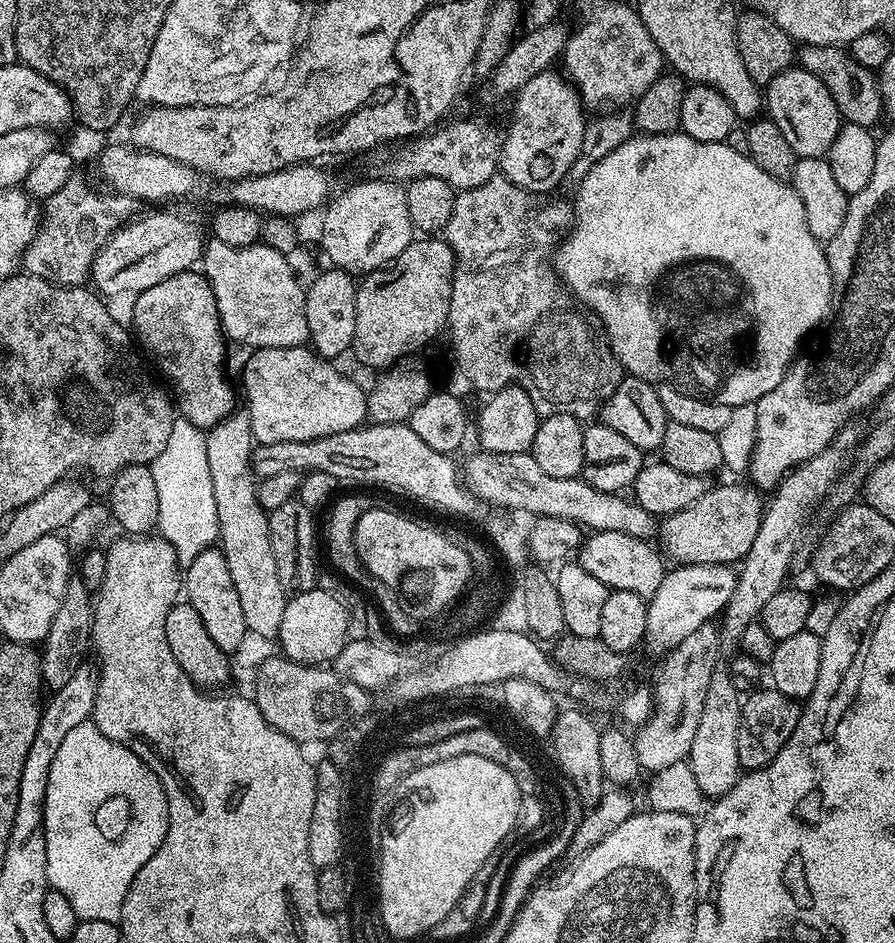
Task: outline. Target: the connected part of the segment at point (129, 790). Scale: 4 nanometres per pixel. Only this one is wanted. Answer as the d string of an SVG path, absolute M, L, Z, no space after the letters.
M94 723L79 724L66 734L54 762L44 803L46 838L46 874L48 887L62 894L74 906L77 921L105 920L116 924L122 914L122 902L142 866L162 846L168 829L168 803L159 778L126 746L106 738Z

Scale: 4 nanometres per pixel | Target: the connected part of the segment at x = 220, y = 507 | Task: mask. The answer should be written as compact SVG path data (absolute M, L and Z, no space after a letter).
M236 410L213 428L207 429L206 458L210 462L210 486L214 486L214 510L218 514L218 547L230 566L230 579L238 590L246 626L254 637L275 641L280 634L282 614L289 597L278 578L274 546L270 546L269 513L258 502L257 477L252 471L254 441L247 411Z

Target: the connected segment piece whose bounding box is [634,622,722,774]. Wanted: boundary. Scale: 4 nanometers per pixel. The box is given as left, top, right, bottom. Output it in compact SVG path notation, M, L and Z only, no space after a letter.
M709 622L698 626L683 642L678 642L671 652L663 657L660 673L654 683L652 713L645 724L635 729L634 739L638 750L638 762L645 773L655 774L675 763L689 759L694 734L702 717L711 674L721 663L720 629Z

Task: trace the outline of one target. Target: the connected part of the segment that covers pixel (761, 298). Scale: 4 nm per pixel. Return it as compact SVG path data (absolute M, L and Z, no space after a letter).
M679 130L654 134L653 136L633 134L629 140L622 142L622 146L618 146L613 152L606 154L606 158L602 158L588 171L586 178L582 178L580 187L575 189L574 196L576 196L576 200L574 199L574 223L566 238L560 241L560 246L554 253L554 271L564 283L564 287L569 289L572 295L584 307L589 308L603 324L610 324L610 328L614 328L618 342L612 348L618 348L618 355L616 357L621 369L627 375L637 376L640 380L647 380L653 386L674 384L678 390L682 390L686 394L697 396L710 402L722 402L732 409L743 404L755 404L757 400L761 400L766 394L770 394L770 390L774 390L774 386L778 386L778 382L782 382L786 370L792 365L793 360L796 359L802 345L805 343L804 335L808 331L811 333L813 330L819 329L829 315L833 302L832 275L830 274L830 266L828 265L828 254L822 247L821 241L816 240L814 234L810 234L810 226L806 226L806 210L802 210L802 198L798 198L798 194L792 188L791 183L766 174L766 170L759 168L750 157L738 154L735 150L730 150L730 146L726 142L723 144L719 144L718 142L698 142Z

